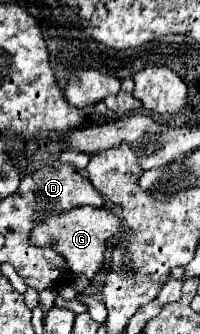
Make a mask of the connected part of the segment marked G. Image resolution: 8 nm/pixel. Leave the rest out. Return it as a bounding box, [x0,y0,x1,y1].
[29,207,121,279]

